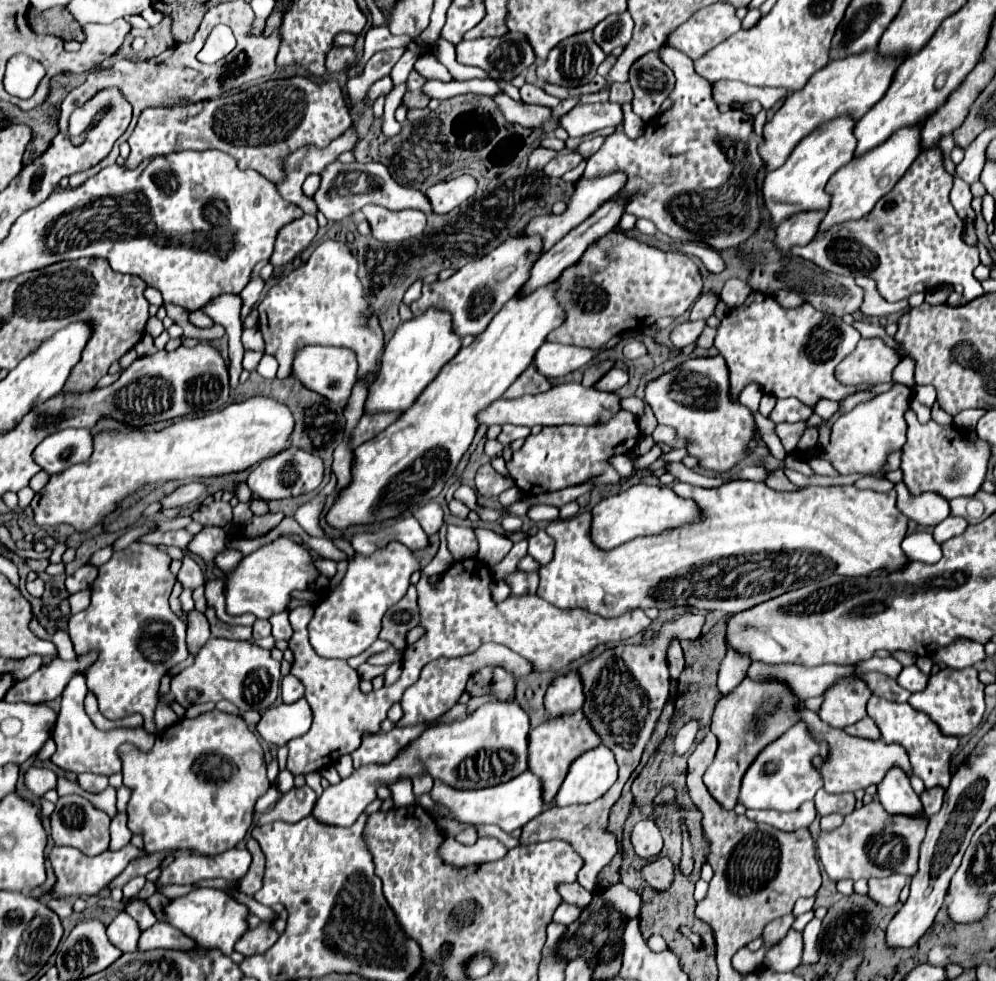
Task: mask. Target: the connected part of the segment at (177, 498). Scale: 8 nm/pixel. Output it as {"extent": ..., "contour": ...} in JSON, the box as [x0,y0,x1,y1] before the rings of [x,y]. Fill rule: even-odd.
{"extent":[162,481,210,509],"contour":[[[198,481],[180,485],[174,493],[170,493],[162,499],[162,507],[166,509],[166,507],[176,507],[176,505],[186,505],[196,499],[204,499],[208,495],[208,489],[210,487],[206,483],[198,483]]]}

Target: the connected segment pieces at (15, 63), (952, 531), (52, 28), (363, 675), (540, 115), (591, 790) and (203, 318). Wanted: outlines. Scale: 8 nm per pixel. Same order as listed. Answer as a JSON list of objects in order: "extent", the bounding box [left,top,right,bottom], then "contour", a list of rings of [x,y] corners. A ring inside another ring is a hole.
[{"extent":[4,55,44,99],"contour":[[[14,55],[6,67],[4,87],[8,93],[26,99],[34,93],[42,77],[44,77],[44,67],[38,61],[26,55]]]},{"extent":[932,515,968,543],"contour":[[[950,515],[948,519],[944,519],[942,523],[938,523],[938,525],[934,527],[932,535],[934,535],[934,539],[936,539],[938,543],[944,543],[944,541],[956,537],[956,535],[962,535],[966,527],[968,527],[968,523],[966,523],[964,519]]]},{"extent":[28,7,84,41],"contour":[[[52,7],[52,9],[48,9],[48,13],[44,13],[44,25],[40,25],[40,21],[36,21],[36,17],[32,17],[32,11],[30,11],[28,13],[28,23],[32,25],[32,29],[36,33],[56,33],[62,39],[78,39],[78,41],[84,41],[82,27],[66,11],[66,7]],[[70,27],[72,27],[72,31],[70,31]]]},{"extent":[356,662,388,681],"contour":[[[366,662],[360,665],[356,670],[360,679],[371,681],[376,676],[384,674],[387,668],[388,666],[373,666]]]},{"extent":[494,93,558,133],"contour":[[[498,93],[494,103],[500,107],[504,117],[510,123],[518,123],[522,127],[542,127],[546,133],[558,127],[556,119],[550,119],[550,109],[542,105],[528,105],[524,101],[514,101],[506,93]]]},{"extent":[556,745,618,807],"contour":[[[598,745],[572,761],[570,771],[556,795],[560,807],[590,803],[602,797],[616,781],[618,765],[606,745]]]},{"extent":[189,310,214,328],"contour":[[[202,310],[190,312],[189,320],[199,328],[211,327],[214,322]]]}]

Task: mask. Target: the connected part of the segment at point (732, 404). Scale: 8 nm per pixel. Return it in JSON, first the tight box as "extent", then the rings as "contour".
{"extent":[644,357,756,473],"contour":[[[724,357],[690,359],[674,371],[650,381],[644,401],[652,407],[660,425],[668,425],[680,439],[686,439],[688,455],[698,459],[698,467],[724,473],[750,455],[748,443],[756,439],[756,421],[748,407],[728,397],[728,367]]]}

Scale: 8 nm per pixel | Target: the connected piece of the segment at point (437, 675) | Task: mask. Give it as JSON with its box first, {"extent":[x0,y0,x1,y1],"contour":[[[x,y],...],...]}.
{"extent":[396,643,532,727],"contour":[[[486,643],[482,645],[478,651],[458,657],[458,659],[436,659],[432,663],[428,663],[422,669],[420,679],[406,689],[404,697],[402,697],[402,719],[396,723],[396,727],[404,727],[404,725],[416,725],[416,723],[424,723],[424,721],[434,721],[436,717],[440,717],[442,713],[446,713],[462,695],[462,689],[466,689],[468,683],[468,675],[476,669],[482,669],[484,665],[500,665],[502,669],[508,669],[508,673],[512,673],[516,679],[528,675],[532,671],[532,665],[522,659],[520,655],[508,651],[502,645],[496,643]]]}

